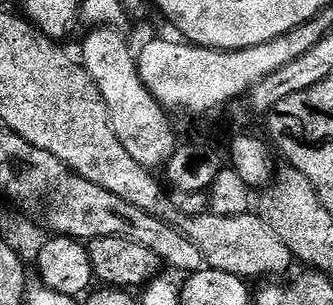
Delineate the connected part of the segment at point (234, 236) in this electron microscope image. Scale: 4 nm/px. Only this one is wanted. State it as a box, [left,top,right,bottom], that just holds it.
[179,212,295,280]

